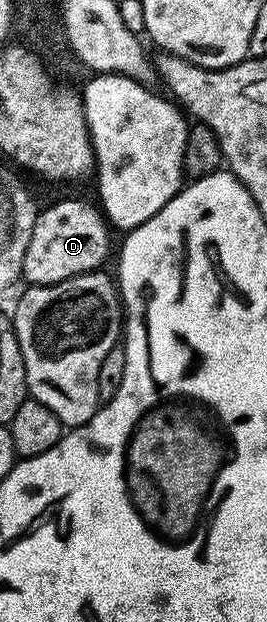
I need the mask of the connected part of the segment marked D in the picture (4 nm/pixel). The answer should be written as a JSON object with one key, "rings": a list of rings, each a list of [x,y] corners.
{"rings":[[[56,202],[34,219],[29,246],[25,248],[22,275],[25,283],[49,286],[73,278],[76,274],[86,274],[89,270],[103,267],[103,262],[108,258],[109,227],[101,211],[93,206],[87,206],[84,202]]]}

